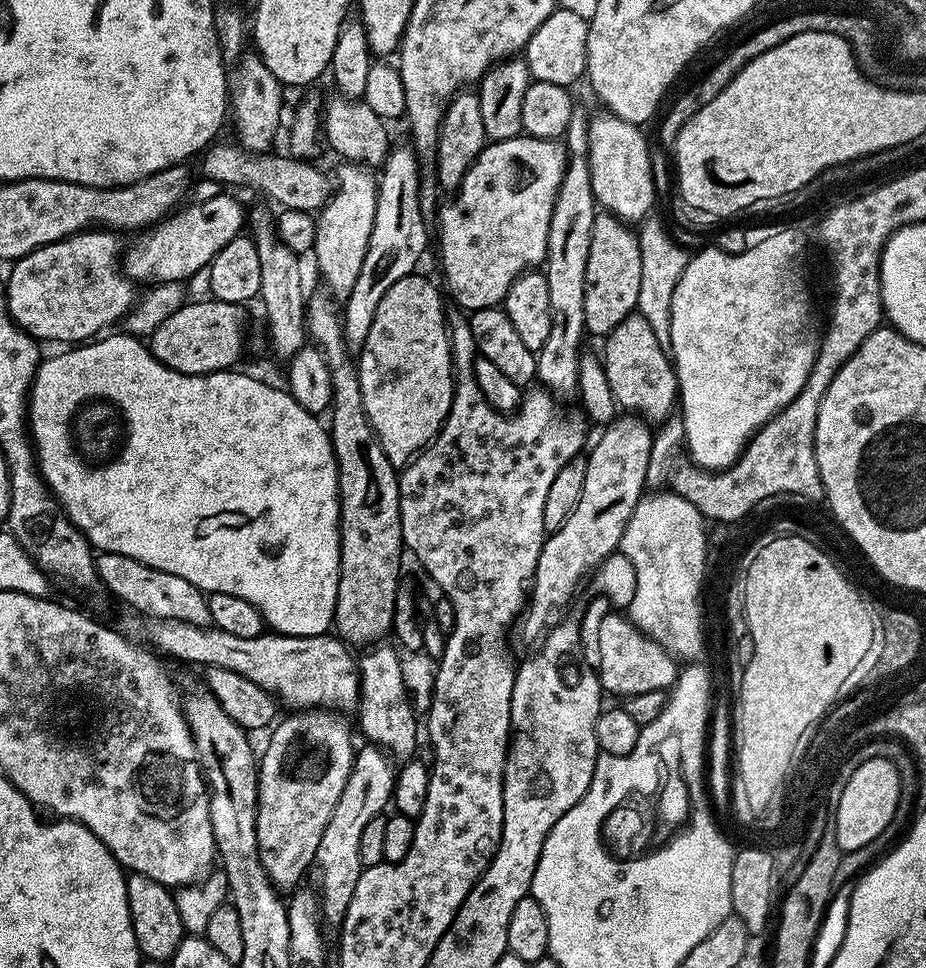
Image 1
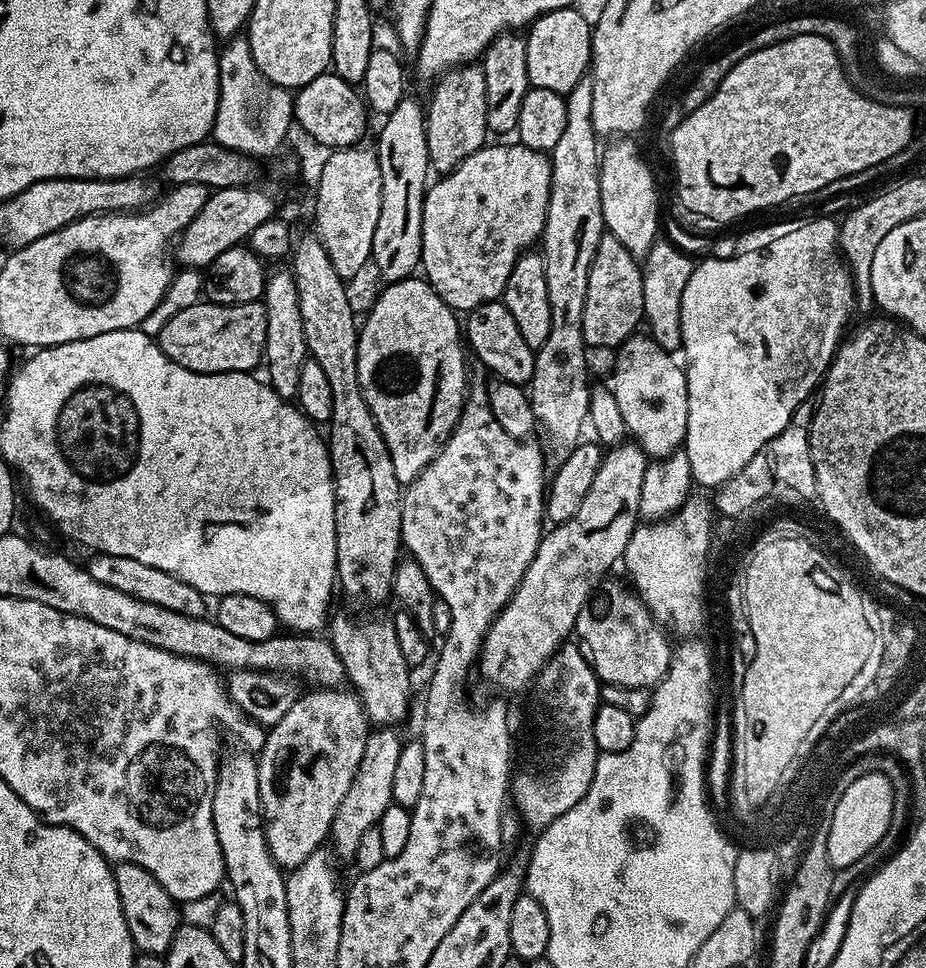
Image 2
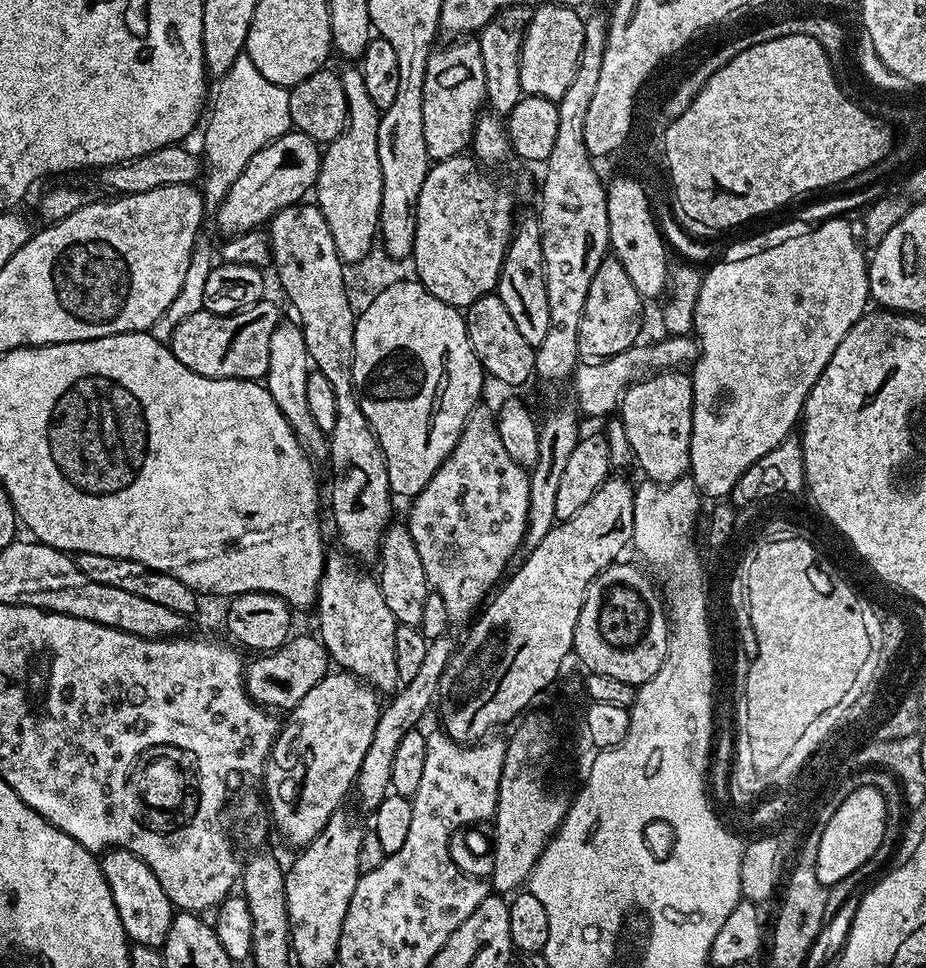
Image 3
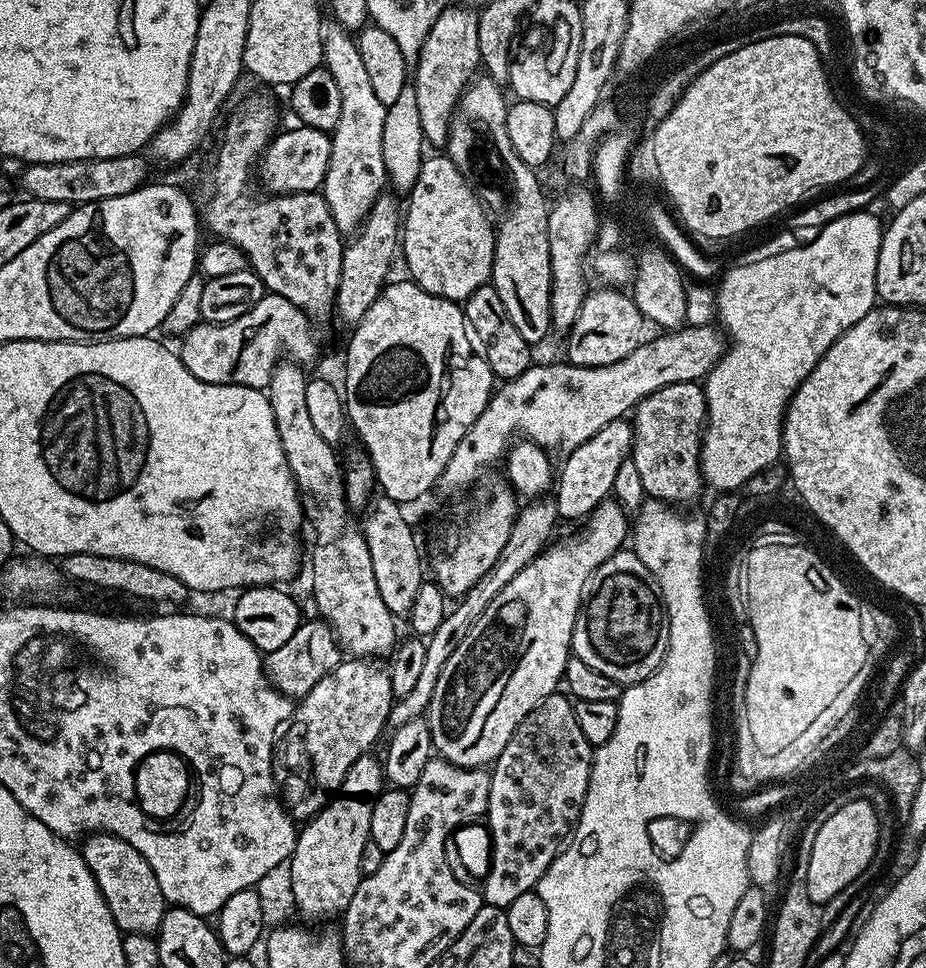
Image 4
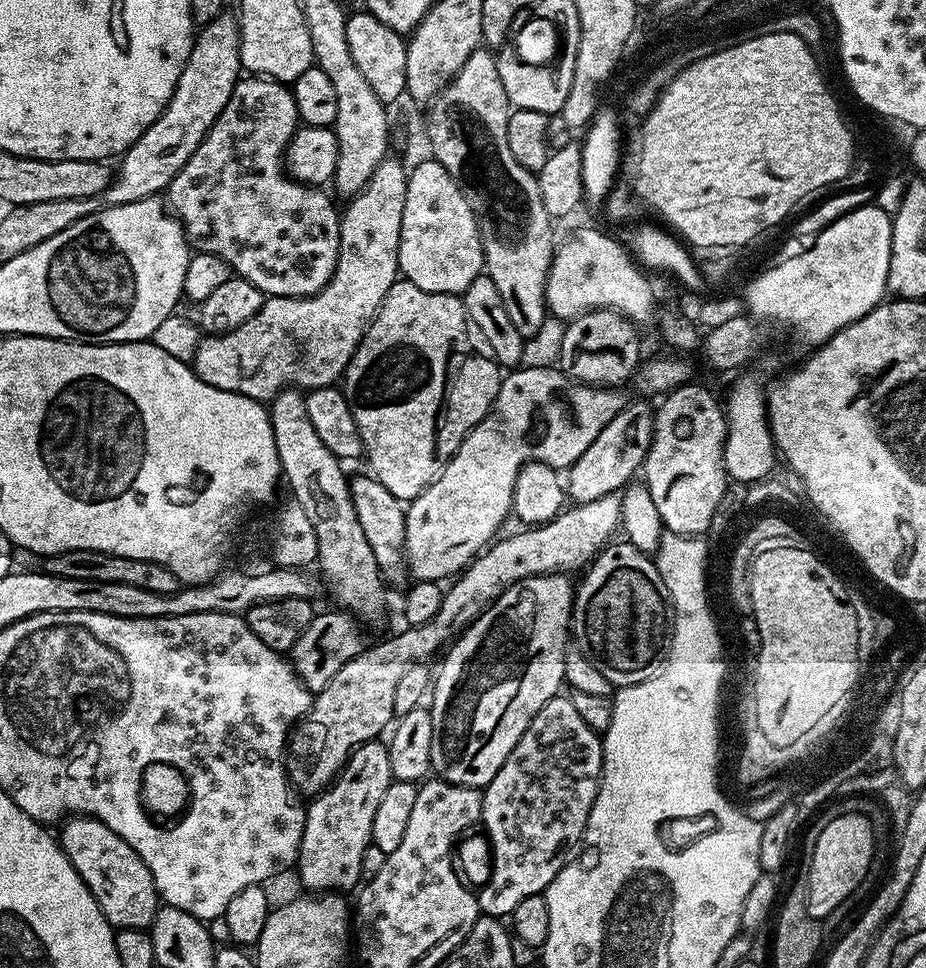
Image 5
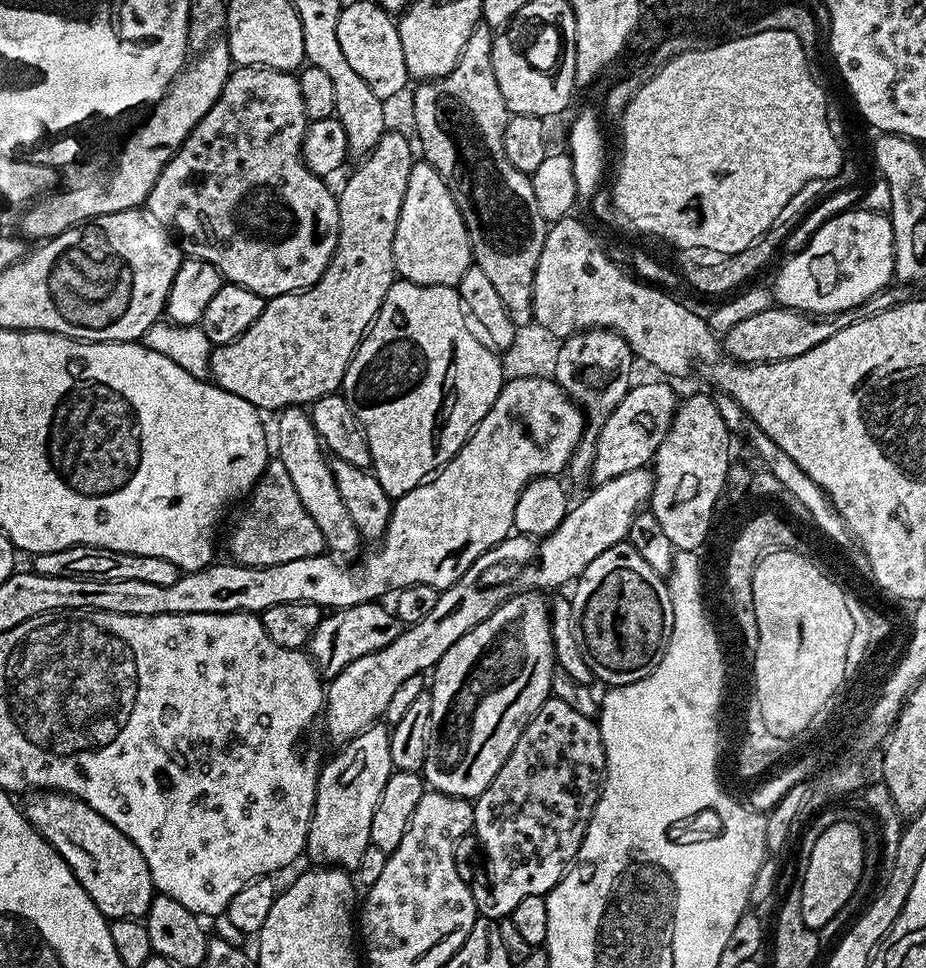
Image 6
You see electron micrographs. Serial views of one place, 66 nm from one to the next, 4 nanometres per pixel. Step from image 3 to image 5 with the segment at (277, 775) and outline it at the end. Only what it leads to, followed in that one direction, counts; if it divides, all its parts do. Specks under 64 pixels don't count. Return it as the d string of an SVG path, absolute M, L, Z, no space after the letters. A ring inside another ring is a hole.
M613 494L594 502L573 503L549 524L525 527L520 530L524 532L516 532L505 540L497 539L485 548L451 581L452 589L449 587L445 591L442 606L438 606L438 614L434 614L430 622L405 627L405 632L388 636L373 648L372 645L365 647L353 660L346 662L334 678L330 678L325 688L315 693L312 707L307 716L295 725L286 748L286 775L292 787L308 798L323 792L339 776L349 754L359 744L377 739L381 735L379 732L393 723L396 716L394 686L398 686L398 678L402 678L403 671L414 662L427 661L427 656L434 655L436 651L439 653L457 630L471 624L511 584L531 576L568 574L571 568L583 569L596 559L620 527L620 496Z

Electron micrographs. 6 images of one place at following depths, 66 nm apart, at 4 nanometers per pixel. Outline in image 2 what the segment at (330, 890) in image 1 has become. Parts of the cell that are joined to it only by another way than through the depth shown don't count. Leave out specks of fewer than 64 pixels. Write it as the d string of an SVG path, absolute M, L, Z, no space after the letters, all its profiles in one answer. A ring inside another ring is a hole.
M380 726L368 733L366 750L362 750L362 762L358 762L354 782L350 782L350 790L346 790L346 798L342 798L334 814L330 844L333 844L331 847L339 859L341 856L348 862L355 861L362 834L377 827L382 814L386 814L388 807L393 804L394 770L398 767L398 754L402 754L402 737L396 731L392 726Z

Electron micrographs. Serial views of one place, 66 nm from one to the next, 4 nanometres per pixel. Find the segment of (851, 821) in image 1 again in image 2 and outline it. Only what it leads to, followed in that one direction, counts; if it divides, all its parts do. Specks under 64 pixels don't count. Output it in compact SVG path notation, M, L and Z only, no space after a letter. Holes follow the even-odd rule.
M866 773L849 782L846 792L838 800L834 818L831 819L830 836L826 843L826 852L833 869L854 866L878 842L882 842L882 834L888 832L890 818L894 810L894 794L891 792L891 782L882 773Z

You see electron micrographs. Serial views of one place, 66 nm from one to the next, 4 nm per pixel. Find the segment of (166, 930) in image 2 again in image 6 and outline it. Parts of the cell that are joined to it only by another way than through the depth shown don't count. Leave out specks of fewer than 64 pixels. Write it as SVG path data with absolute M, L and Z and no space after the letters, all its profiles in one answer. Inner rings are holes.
M44 790L28 798L22 804L24 817L43 834L50 846L58 850L100 913L107 916L109 921L147 917L154 889L150 866L146 866L146 858L142 858L142 850L138 850L138 846L134 846L134 842L130 842L130 838L126 838L118 826L102 818L98 810L76 796Z

